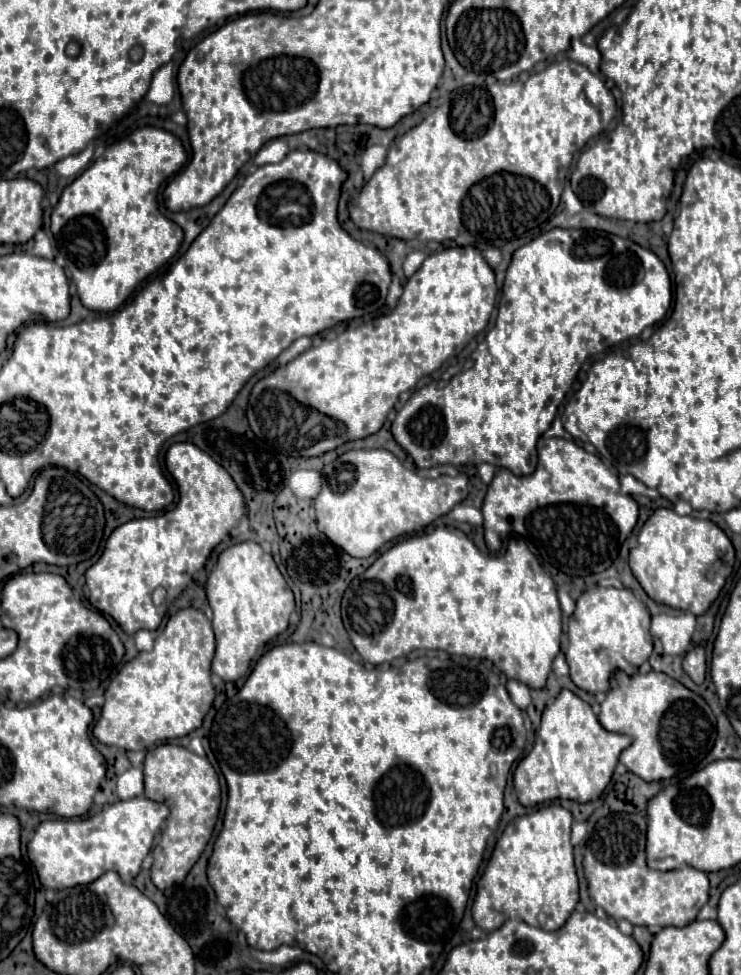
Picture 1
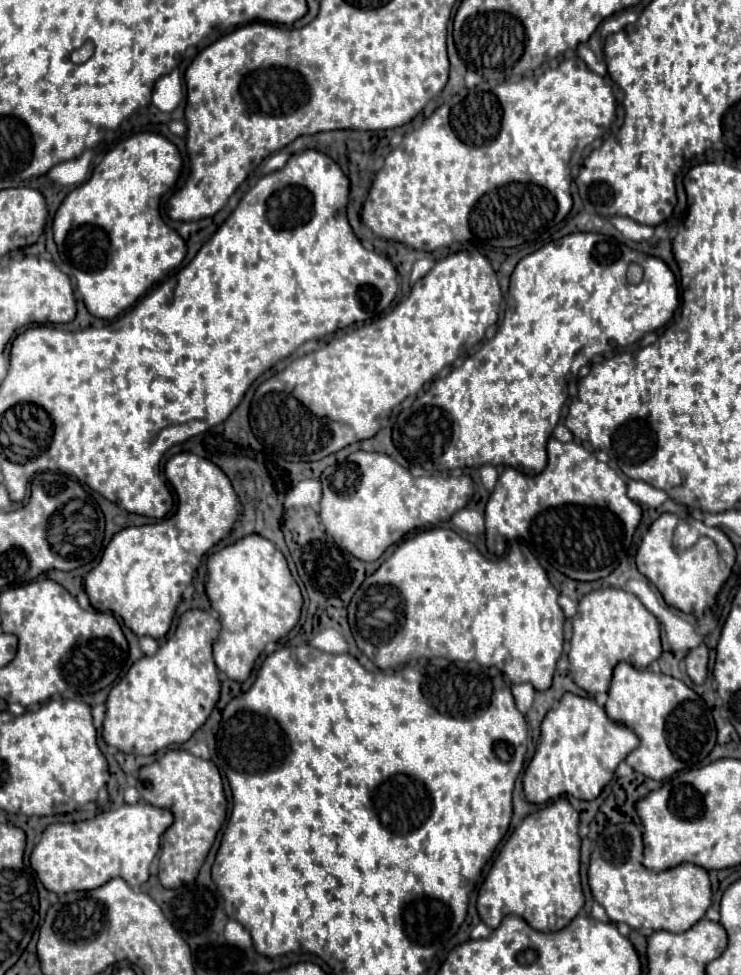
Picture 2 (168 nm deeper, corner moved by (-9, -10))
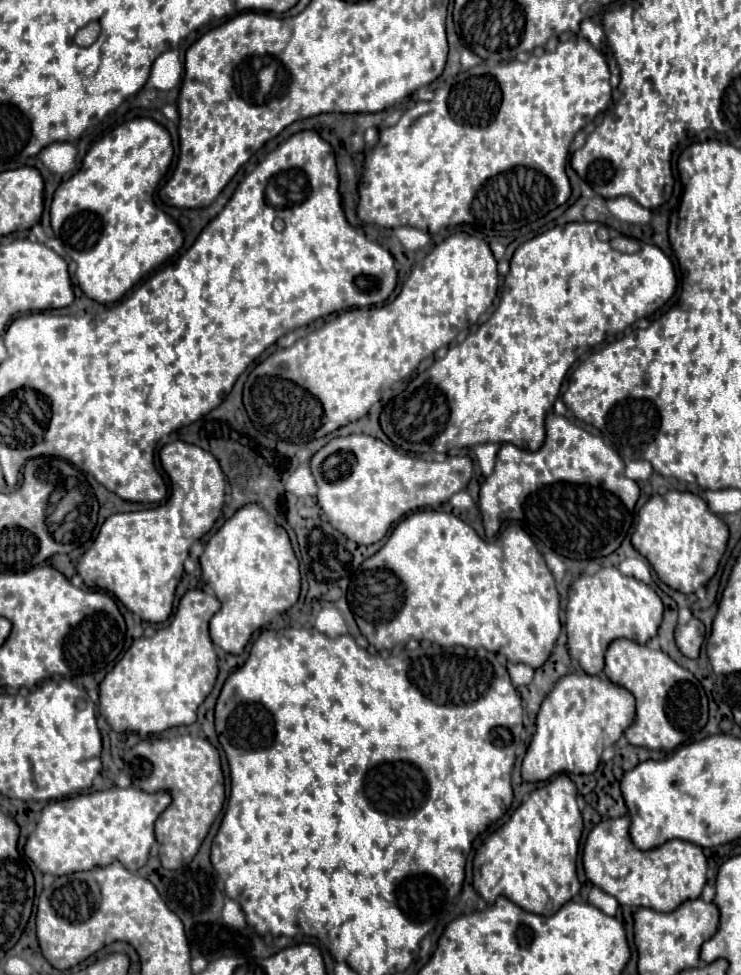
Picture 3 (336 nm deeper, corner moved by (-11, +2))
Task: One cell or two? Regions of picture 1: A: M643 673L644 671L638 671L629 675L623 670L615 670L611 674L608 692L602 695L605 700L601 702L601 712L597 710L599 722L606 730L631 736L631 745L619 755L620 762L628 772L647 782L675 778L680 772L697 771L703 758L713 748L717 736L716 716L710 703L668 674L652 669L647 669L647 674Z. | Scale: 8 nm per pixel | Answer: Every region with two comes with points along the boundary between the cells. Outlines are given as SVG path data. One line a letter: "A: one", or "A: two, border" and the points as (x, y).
A: one

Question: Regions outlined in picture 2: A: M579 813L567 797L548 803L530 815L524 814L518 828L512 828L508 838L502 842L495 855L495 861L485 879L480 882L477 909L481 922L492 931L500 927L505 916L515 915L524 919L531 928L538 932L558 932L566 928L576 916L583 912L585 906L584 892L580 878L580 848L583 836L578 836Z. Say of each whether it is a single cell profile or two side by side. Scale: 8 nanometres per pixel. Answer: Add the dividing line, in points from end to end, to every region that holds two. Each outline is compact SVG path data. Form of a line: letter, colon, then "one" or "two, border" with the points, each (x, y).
A: one

